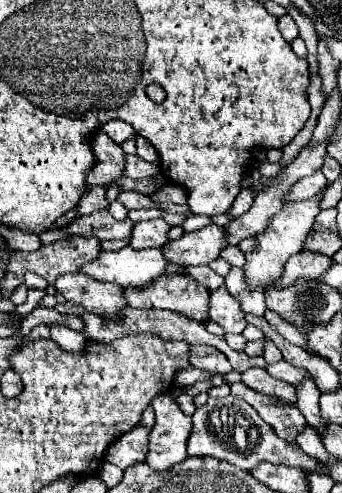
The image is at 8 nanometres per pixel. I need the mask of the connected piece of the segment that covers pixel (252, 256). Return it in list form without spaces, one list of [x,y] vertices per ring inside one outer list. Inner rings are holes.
[[[323,191],[317,193],[315,197],[307,199],[307,201],[287,203],[287,209],[283,209],[283,213],[279,213],[279,217],[271,219],[271,225],[267,225],[267,233],[259,233],[257,247],[251,253],[245,255],[245,265],[243,265],[245,283],[249,285],[249,289],[271,287],[279,279],[279,273],[283,273],[283,265],[287,263],[287,259],[291,255],[303,251],[307,231],[311,231],[311,227],[315,223],[315,217],[321,211],[321,207],[319,207],[321,199],[323,199]]]

